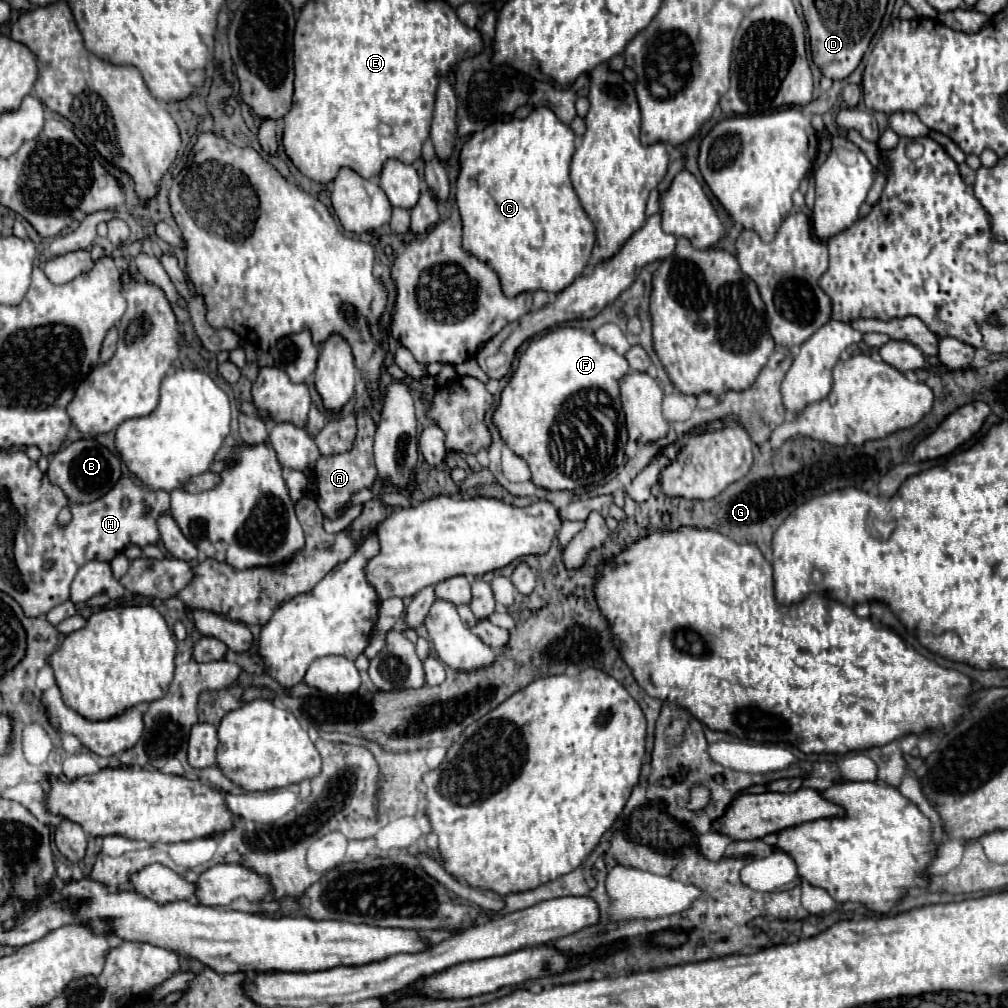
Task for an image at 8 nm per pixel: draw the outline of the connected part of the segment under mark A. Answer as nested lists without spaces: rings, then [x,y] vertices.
[[[362,408],[356,414],[358,420],[358,434],[354,440],[354,446],[348,452],[342,454],[332,454],[332,456],[320,456],[314,468],[314,476],[318,482],[318,494],[316,494],[316,504],[320,506],[320,512],[324,518],[336,520],[344,516],[344,512],[352,504],[352,496],[360,492],[362,488],[370,488],[374,482],[380,482],[374,458],[372,458],[372,444],[374,444],[374,434],[376,434],[376,422],[372,420],[370,412]]]

